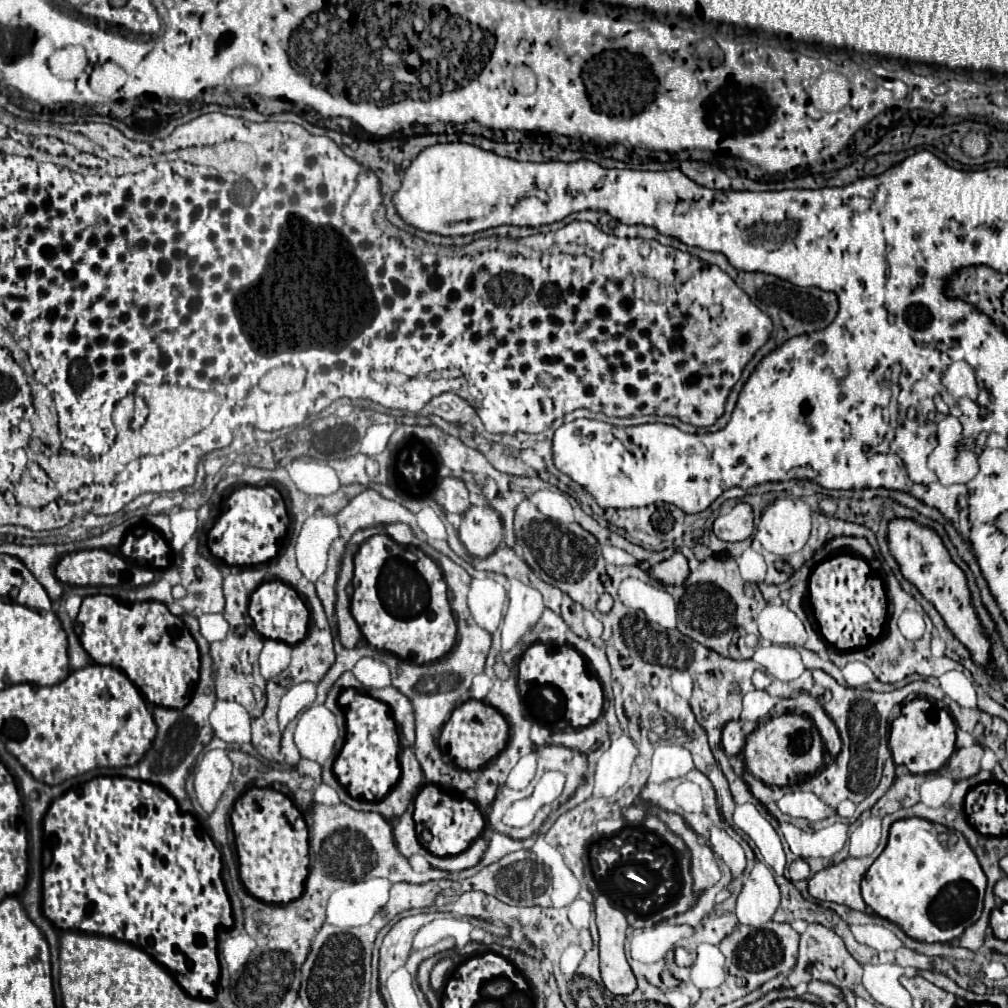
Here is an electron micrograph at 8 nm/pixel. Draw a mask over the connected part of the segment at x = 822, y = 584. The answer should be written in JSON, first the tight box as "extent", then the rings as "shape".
{"extent":[810,555,888,651],"shape":[[[836,555],[820,563],[810,575],[810,601],[822,637],[842,651],[854,651],[872,645],[882,633],[888,618],[884,583],[858,555]]]}

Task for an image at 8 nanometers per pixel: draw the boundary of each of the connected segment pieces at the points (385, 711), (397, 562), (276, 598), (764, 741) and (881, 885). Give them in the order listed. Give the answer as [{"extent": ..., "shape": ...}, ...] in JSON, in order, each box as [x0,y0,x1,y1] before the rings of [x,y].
[{"extent":[334,689,402,801],"shape":[[[346,689],[340,695],[338,703],[346,715],[348,733],[346,733],[346,743],[334,763],[334,773],[354,799],[382,801],[388,795],[388,791],[398,783],[402,773],[398,763],[400,739],[390,707],[356,689]]]},{"extent":[350,535,456,663],"shape":[[[374,535],[362,543],[356,553],[354,569],[354,595],[350,609],[358,621],[362,635],[376,649],[394,653],[400,659],[412,663],[430,663],[442,659],[456,643],[456,621],[448,605],[448,587],[442,579],[438,565],[414,545],[398,545],[388,535]]]},{"extent":[250,581,310,645],"shape":[[[264,581],[250,599],[250,617],[254,619],[254,627],[264,639],[276,639],[284,641],[288,645],[300,643],[306,633],[308,633],[308,621],[310,621],[310,611],[306,603],[300,599],[300,595],[284,581]]]},{"extent":[744,713,824,785],"shape":[[[786,713],[778,717],[770,717],[768,721],[760,723],[756,731],[748,737],[744,747],[744,759],[748,771],[762,779],[766,785],[794,785],[804,777],[814,775],[824,757],[824,741],[814,725],[812,719],[796,713]]]},{"extent":[862,817,986,943],"shape":[[[920,817],[898,819],[890,827],[886,849],[862,879],[864,903],[922,943],[948,943],[974,925],[984,909],[986,875],[966,837]]]}]

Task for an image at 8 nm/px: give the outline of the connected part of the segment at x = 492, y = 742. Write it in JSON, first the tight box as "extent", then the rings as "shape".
{"extent":[440,699,508,771],"shape":[[[468,699],[460,707],[456,707],[440,735],[440,747],[454,757],[454,763],[460,769],[466,771],[476,771],[484,767],[506,747],[506,741],[508,741],[508,721],[502,717],[498,709],[476,699]]]}

